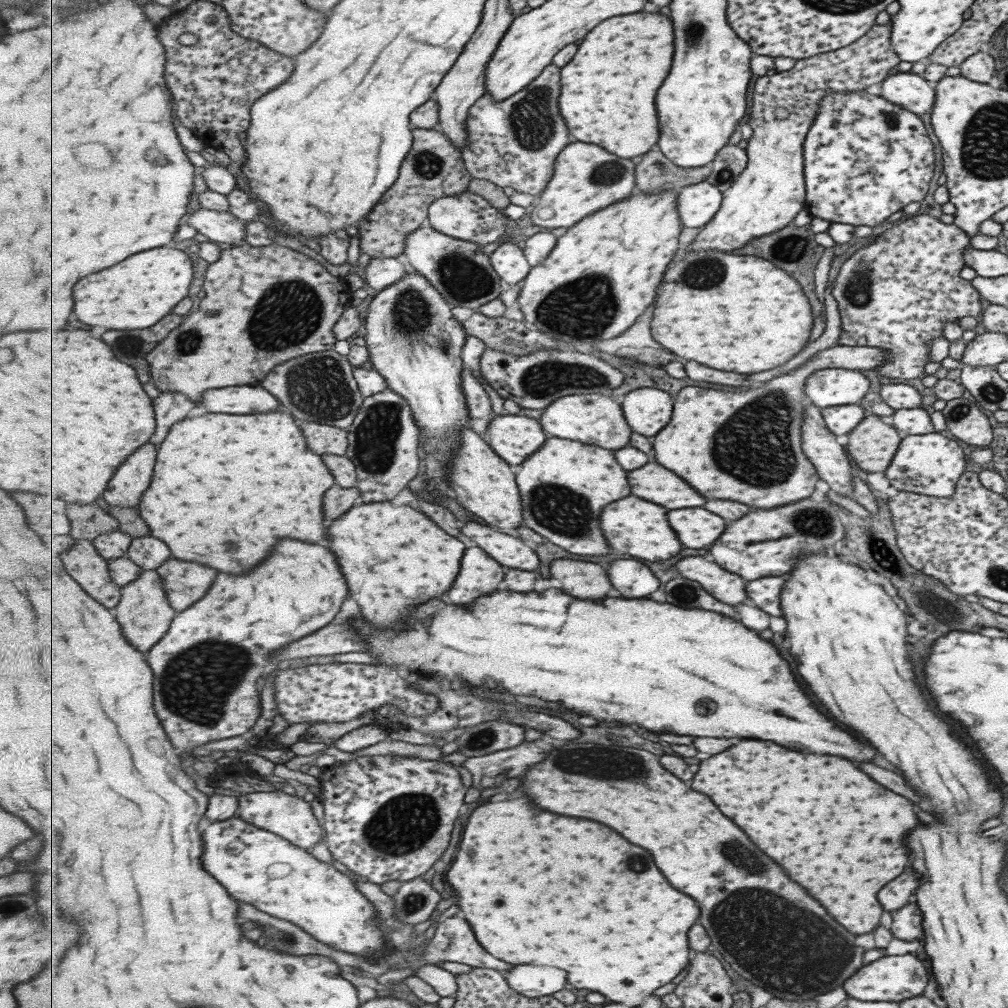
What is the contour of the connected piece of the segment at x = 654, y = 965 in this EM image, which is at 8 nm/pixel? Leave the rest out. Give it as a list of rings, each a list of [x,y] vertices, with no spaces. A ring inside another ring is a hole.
[[[517,798],[517,800],[505,800],[505,802],[491,802],[485,806],[479,806],[463,834],[463,842],[455,860],[455,878],[453,868],[449,870],[447,878],[449,882],[459,890],[461,896],[461,910],[465,912],[465,918],[469,918],[479,942],[497,958],[511,962],[511,964],[541,964],[541,966],[559,966],[569,972],[569,982],[575,988],[587,988],[591,992],[601,992],[613,1002],[621,1002],[627,1006],[641,1006],[641,1002],[661,986],[673,982],[691,960],[689,950],[689,930],[697,924],[701,916],[701,908],[695,898],[679,892],[671,882],[663,876],[663,872],[657,868],[653,856],[643,850],[641,846],[631,844],[627,838],[623,838],[613,828],[595,822],[595,820],[583,820],[583,818],[569,818],[561,814],[551,814],[541,808],[529,806],[529,798]]]

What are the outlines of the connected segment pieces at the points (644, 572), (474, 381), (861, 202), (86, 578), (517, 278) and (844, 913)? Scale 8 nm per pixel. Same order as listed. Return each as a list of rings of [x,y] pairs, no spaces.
[[[617,560],[613,562],[609,576],[613,578],[613,586],[625,598],[649,598],[659,590],[661,582],[653,574],[653,570],[639,560]]]
[[[464,368],[464,389],[468,398],[469,415],[471,415],[469,426],[488,440],[489,433],[487,432],[495,417],[493,404],[471,368]]]
[[[865,91],[829,93],[821,102],[821,114],[813,122],[804,143],[804,175],[807,186],[807,211],[811,217],[851,224],[877,226],[911,202],[919,203],[929,190],[935,170],[935,152],[927,130],[916,114]]]
[[[89,539],[77,540],[70,552],[61,551],[66,569],[97,602],[112,611],[120,604],[123,590],[111,577],[109,561],[96,550]]]
[[[503,242],[489,255],[499,276],[508,284],[514,285],[528,277],[533,269],[525,256],[524,249],[511,242]]]
[[[743,740],[727,752],[703,760],[693,788],[709,794],[713,802],[717,802],[765,854],[781,862],[781,866],[789,870],[789,876],[797,878],[845,930],[859,936],[869,934],[879,924],[881,906],[875,894],[903,872],[907,850],[901,838],[917,824],[917,816],[905,798],[885,790],[843,758],[803,754],[775,742],[757,740]]]

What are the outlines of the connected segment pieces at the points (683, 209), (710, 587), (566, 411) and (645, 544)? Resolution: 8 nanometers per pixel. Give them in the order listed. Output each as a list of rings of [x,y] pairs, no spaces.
[[[708,180],[681,188],[678,194],[681,222],[689,228],[704,227],[721,209],[723,194]]]
[[[691,556],[681,560],[675,568],[688,580],[699,582],[721,602],[734,607],[751,603],[747,595],[748,582],[743,580],[740,574],[721,567],[717,562],[705,560],[701,556]]]
[[[608,393],[574,394],[559,398],[543,410],[539,421],[549,437],[575,440],[612,451],[629,446],[634,433],[625,418],[621,399],[613,400]]]
[[[629,496],[605,510],[603,518],[603,530],[609,538],[611,546],[623,554],[651,560],[651,562],[663,562],[669,558],[675,558],[683,552],[683,544],[677,536],[677,532],[671,528],[669,520],[665,520],[665,506],[647,502],[639,496]]]

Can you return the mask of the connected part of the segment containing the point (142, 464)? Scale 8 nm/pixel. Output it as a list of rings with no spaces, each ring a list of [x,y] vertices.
[[[153,444],[145,446],[135,454],[121,470],[115,474],[115,480],[109,484],[109,492],[105,490],[104,500],[110,506],[125,506],[136,508],[141,504],[143,492],[151,486],[153,472],[157,464],[157,450]]]

